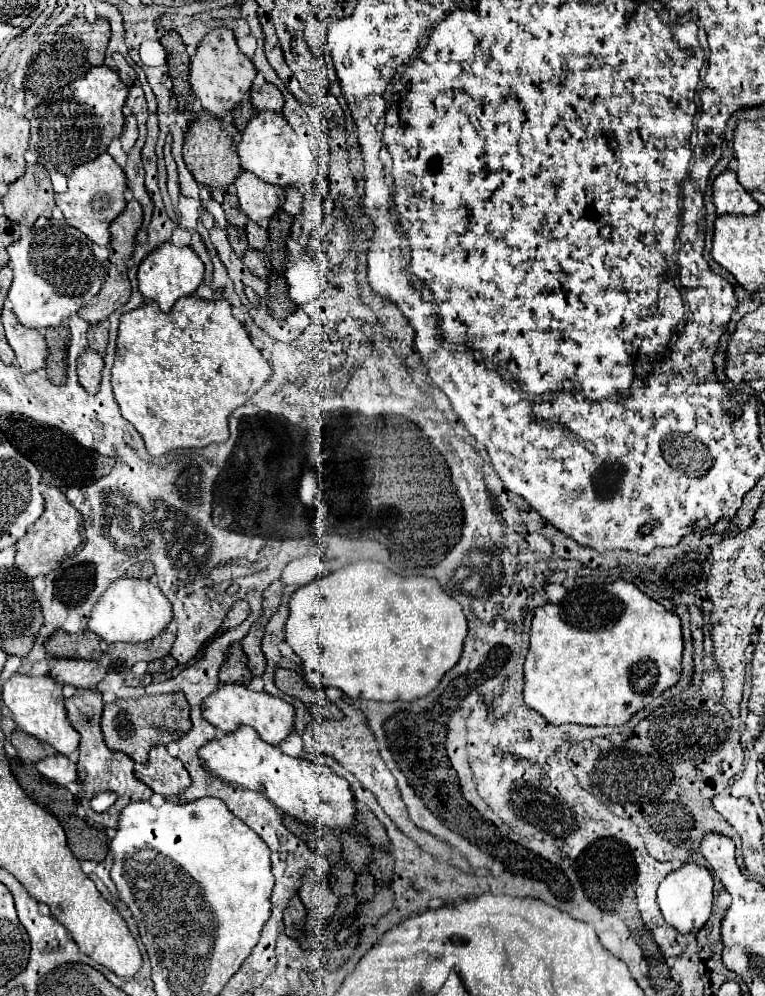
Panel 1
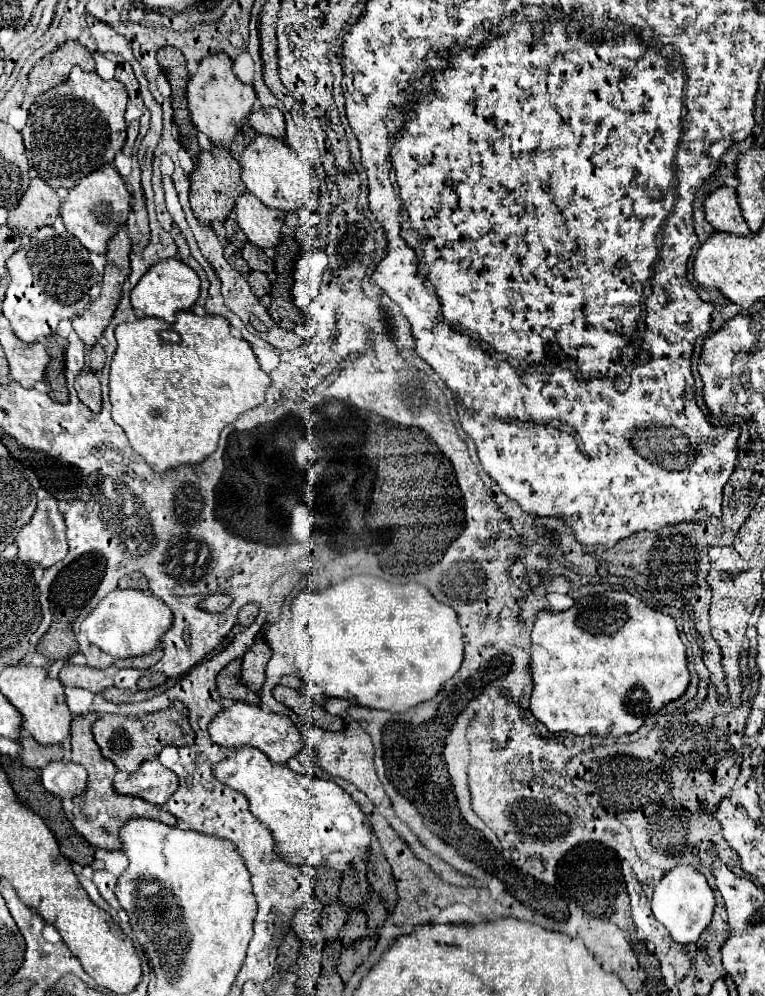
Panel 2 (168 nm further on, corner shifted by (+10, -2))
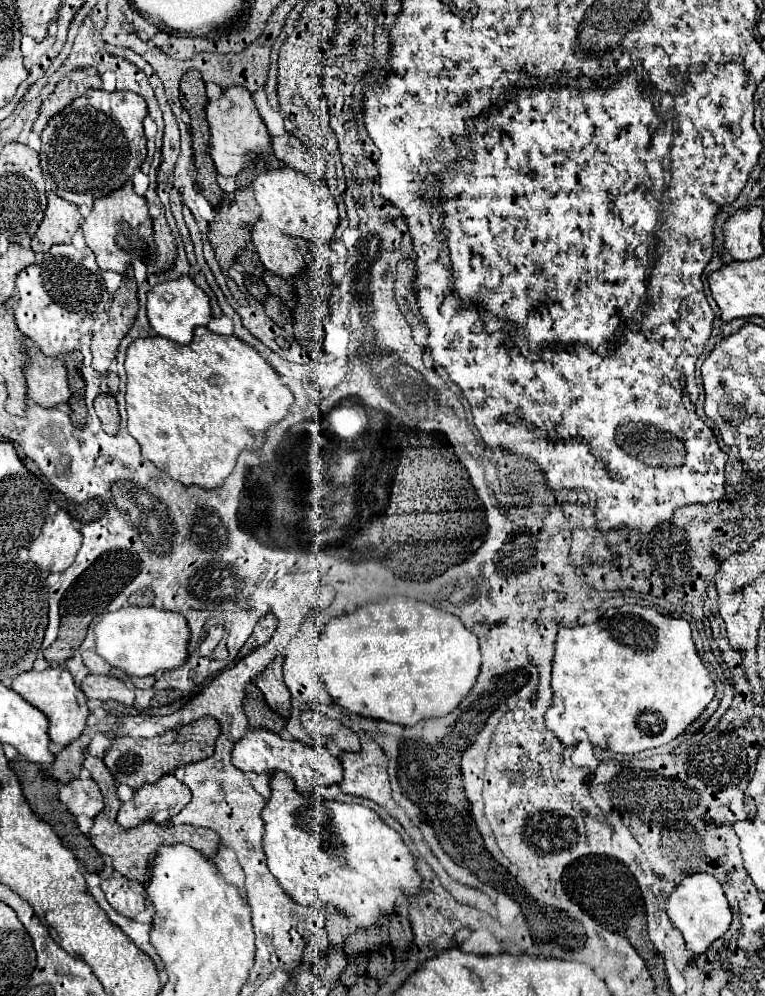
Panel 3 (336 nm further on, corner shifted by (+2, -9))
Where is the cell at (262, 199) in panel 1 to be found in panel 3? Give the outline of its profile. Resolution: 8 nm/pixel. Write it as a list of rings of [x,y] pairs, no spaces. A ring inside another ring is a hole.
[[[259,219],[251,229],[251,241],[261,263],[265,265],[265,269],[273,271],[279,277],[293,277],[297,271],[303,269],[303,255],[307,243],[299,237],[275,231],[269,223],[261,221],[263,219]]]

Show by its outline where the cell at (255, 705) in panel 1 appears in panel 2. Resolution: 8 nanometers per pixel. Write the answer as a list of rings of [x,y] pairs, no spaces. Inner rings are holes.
[[[235,702],[229,710],[219,712],[219,716],[209,724],[209,734],[215,744],[231,750],[243,748],[243,746],[259,748],[269,756],[271,762],[281,766],[287,764],[291,758],[295,758],[305,748],[301,742],[301,732],[293,726],[293,722],[287,716],[263,712],[259,706],[245,704],[245,702]]]

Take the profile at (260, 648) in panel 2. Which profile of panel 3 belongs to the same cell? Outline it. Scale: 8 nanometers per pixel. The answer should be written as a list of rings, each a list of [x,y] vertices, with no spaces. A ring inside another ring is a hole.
[[[279,655],[265,671],[263,671],[256,680],[256,686],[265,695],[267,705],[279,713],[281,717],[289,717],[289,689],[283,683],[283,673],[281,673],[281,663],[283,663],[283,655]]]

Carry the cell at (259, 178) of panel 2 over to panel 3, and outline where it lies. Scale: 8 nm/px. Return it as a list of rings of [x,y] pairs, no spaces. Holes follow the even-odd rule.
[[[283,165],[279,169],[267,169],[265,173],[257,175],[253,181],[253,191],[261,207],[261,217],[285,235],[313,241],[331,241],[333,231],[339,223],[339,215],[337,203],[329,193],[325,181],[313,181],[305,173]]]

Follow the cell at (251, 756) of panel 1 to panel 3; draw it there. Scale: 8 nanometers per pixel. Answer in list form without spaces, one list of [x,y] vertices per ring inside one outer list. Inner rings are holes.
[[[275,771],[269,779],[271,797],[263,807],[265,837],[263,851],[267,855],[267,867],[279,879],[287,895],[291,895],[301,905],[319,905],[335,907],[345,913],[353,925],[369,927],[375,925],[381,917],[395,913],[399,895],[415,895],[421,889],[421,879],[415,871],[413,855],[407,845],[401,841],[399,833],[381,821],[381,817],[363,805],[339,803],[333,799],[321,799],[317,795],[299,793],[291,777],[283,771]]]

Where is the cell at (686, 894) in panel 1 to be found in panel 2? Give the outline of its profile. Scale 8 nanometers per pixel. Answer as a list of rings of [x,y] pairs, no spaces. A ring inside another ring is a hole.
[[[677,866],[671,872],[667,872],[663,880],[657,884],[651,904],[653,904],[655,918],[669,930],[671,938],[679,944],[689,944],[689,942],[697,942],[701,932],[713,920],[715,894],[709,888],[707,878],[697,868]]]

